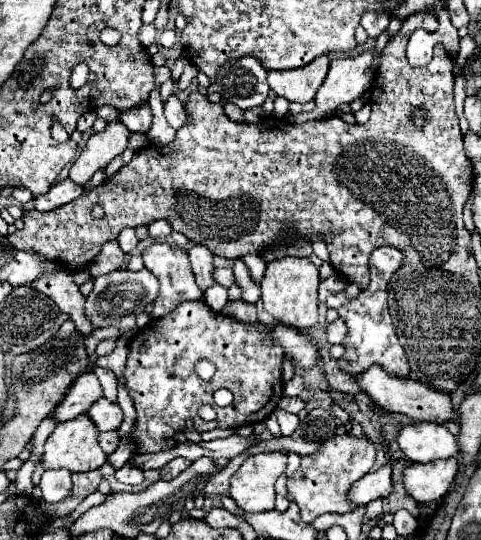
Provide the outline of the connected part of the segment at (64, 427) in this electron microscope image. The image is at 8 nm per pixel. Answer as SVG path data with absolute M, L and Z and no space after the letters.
M79 414L73 420L57 424L55 432L45 442L45 454L43 454L43 468L65 468L69 472L89 472L97 470L105 464L107 456L103 454L99 442L97 442L99 430L93 424L93 420L87 414Z

